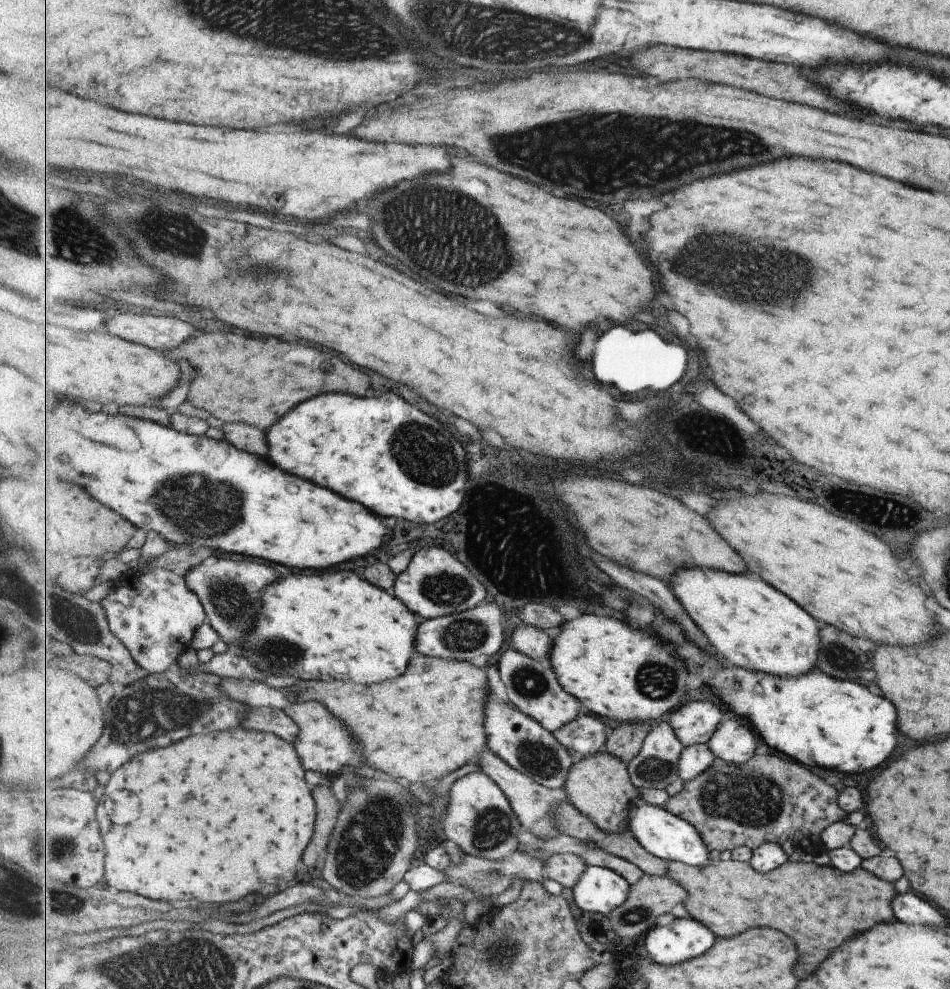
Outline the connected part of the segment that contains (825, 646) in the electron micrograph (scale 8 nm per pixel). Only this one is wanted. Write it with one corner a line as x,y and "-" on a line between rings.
823,626
819,630
819,656
815,666
823,674
831,674
839,680
859,680
863,684
873,678
871,658
863,654
849,634
833,626

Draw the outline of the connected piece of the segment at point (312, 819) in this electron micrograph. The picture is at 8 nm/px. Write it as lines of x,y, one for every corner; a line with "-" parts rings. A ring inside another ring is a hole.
235,728
235,730
223,730
217,734
199,734
191,736
183,742
177,742
173,746
161,748
161,750
151,750
147,754
141,754
139,758
133,758
133,762
126,762
111,774
109,782
106,784
103,797
99,801
98,820
101,830
103,830
103,840
106,846
107,878
105,885
110,889
121,892
133,892
140,896
149,896
155,900
201,900
205,904
227,904
241,900
243,896
261,890
263,886
277,886
291,880
298,879
297,862
301,860
307,844
313,840
313,830
316,827
316,817
318,810
316,802
311,796
313,787
305,782
305,768
301,766
299,754
295,752
291,742
285,742
283,738
271,734
271,732
255,732
255,730
245,730
245,728
-
117,810
121,814
127,814
129,822
117,822

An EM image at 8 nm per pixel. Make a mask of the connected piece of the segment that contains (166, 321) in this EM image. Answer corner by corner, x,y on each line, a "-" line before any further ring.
121,313
107,318
107,330
125,340
147,344
155,350
173,350
189,340
195,326
179,318
163,318
151,314

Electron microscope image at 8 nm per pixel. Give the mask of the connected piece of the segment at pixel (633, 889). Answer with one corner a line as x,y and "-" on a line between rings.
645,874
637,884
630,886
629,898
623,906
609,912
607,920
608,927
621,938
644,938
648,932
659,924
659,918
665,914
671,914
673,908
683,905
685,900
689,900
687,890
675,880
659,875

